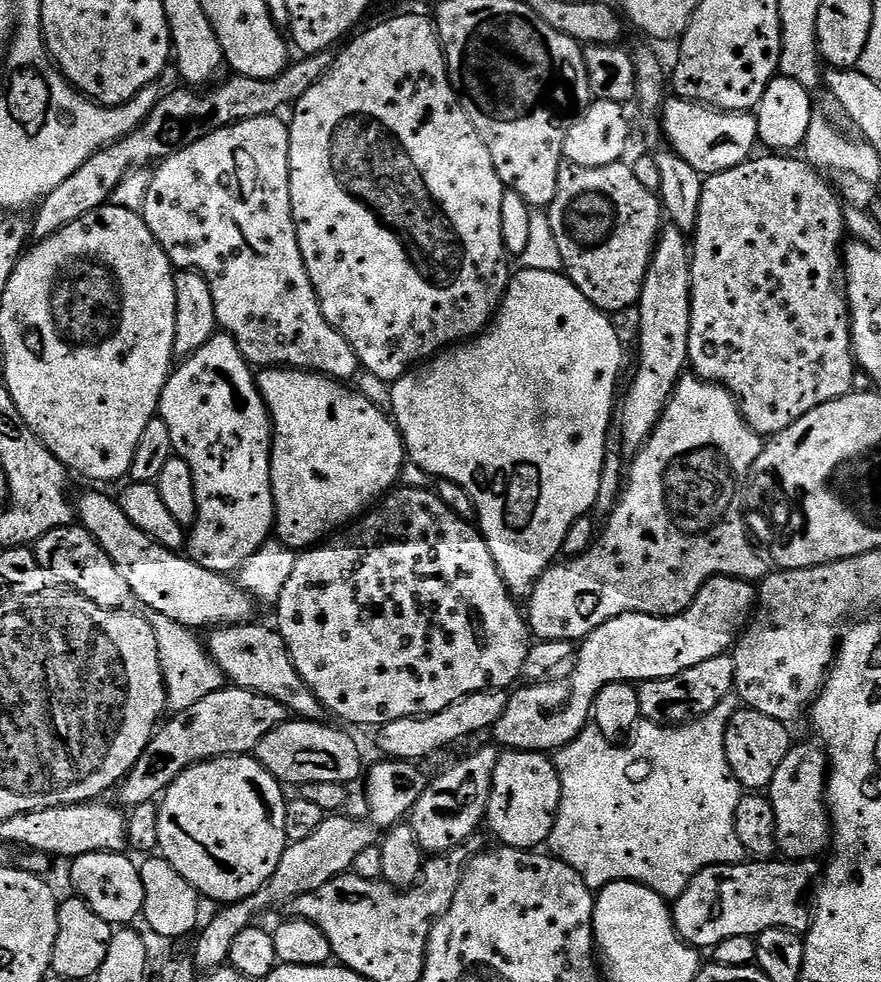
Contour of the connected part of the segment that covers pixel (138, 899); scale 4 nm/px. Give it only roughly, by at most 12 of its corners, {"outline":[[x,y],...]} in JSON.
{"outline":[[95,852],[71,861],[73,891],[107,924],[143,913],[139,865]]}

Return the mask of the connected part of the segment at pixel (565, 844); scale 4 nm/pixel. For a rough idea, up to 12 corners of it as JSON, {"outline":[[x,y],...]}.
{"outline":[[729,701],[554,753],[547,847],[676,901],[741,863]]}

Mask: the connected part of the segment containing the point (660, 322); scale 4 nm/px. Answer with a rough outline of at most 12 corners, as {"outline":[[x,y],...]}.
{"outline":[[661,227],[638,305],[618,404],[634,457],[689,367],[689,237]]}

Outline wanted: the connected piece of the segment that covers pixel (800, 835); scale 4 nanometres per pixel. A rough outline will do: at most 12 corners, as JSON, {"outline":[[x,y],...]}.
{"outline":[[797,743],[766,795],[788,862],[827,847],[830,757]]}

